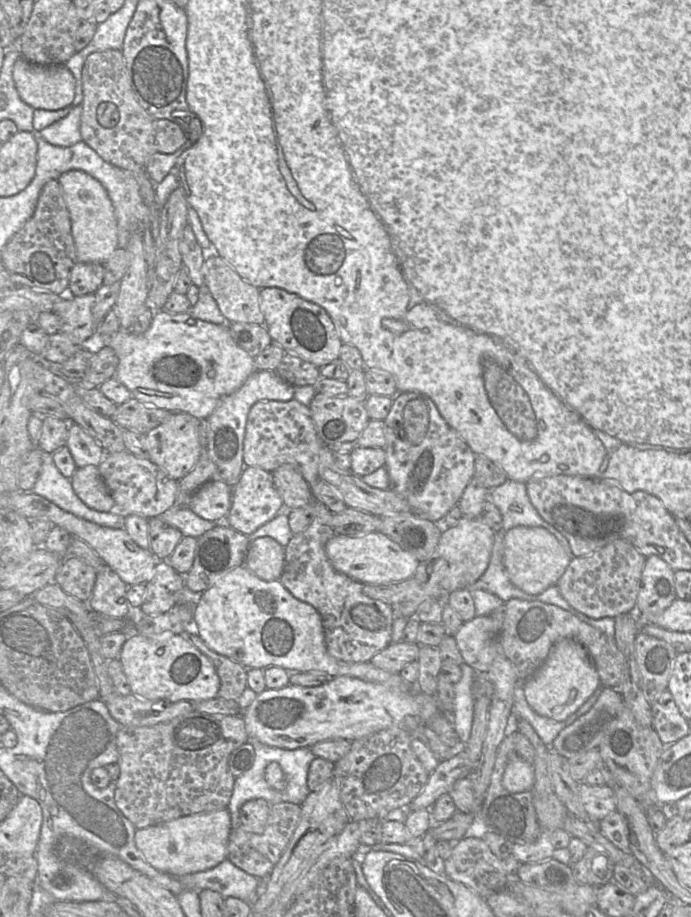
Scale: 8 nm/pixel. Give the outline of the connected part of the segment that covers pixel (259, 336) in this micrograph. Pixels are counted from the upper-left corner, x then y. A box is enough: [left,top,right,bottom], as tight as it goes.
[226,323,272,358]

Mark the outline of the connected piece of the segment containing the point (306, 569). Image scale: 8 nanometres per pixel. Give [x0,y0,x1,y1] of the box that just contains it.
[281,501,394,662]

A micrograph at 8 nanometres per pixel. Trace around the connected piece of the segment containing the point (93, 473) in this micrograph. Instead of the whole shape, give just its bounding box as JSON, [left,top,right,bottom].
[71,466,114,512]

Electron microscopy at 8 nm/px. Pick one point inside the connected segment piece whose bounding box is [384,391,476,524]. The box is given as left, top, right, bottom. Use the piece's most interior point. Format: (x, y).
(431, 476)

